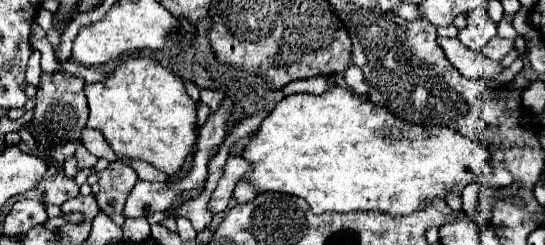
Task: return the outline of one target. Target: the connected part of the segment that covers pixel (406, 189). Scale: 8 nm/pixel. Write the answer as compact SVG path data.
M338 85L322 95L296 93L284 97L262 121L242 155L254 165L246 179L256 183L258 193L278 191L302 197L316 215L322 211L346 213L356 209L376 209L394 217L410 215L434 197L446 199L450 193L460 195L464 185L492 171L488 147L478 139L464 137L442 125L424 127L406 123L384 105L376 105L366 97L358 97L358 93L352 93L348 87Z

